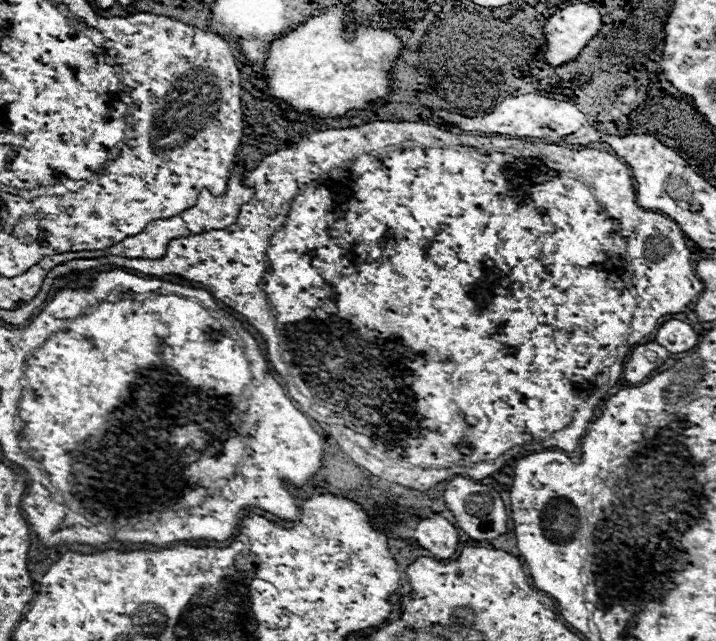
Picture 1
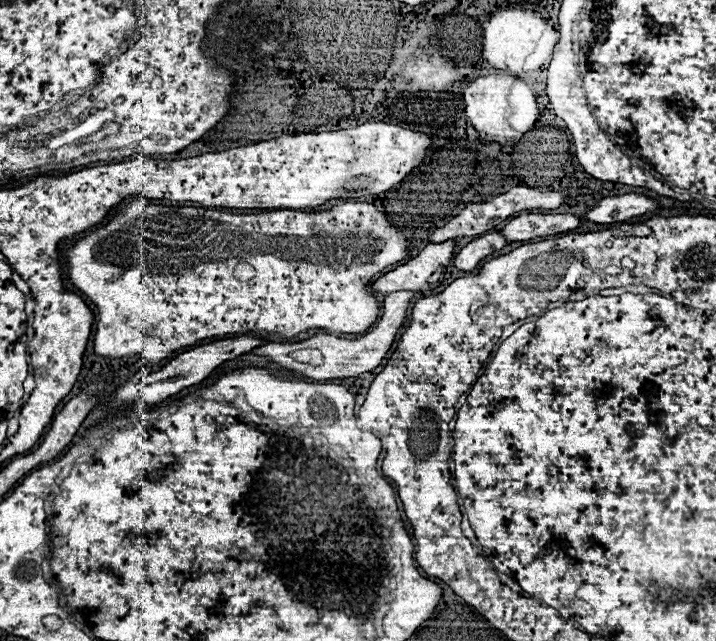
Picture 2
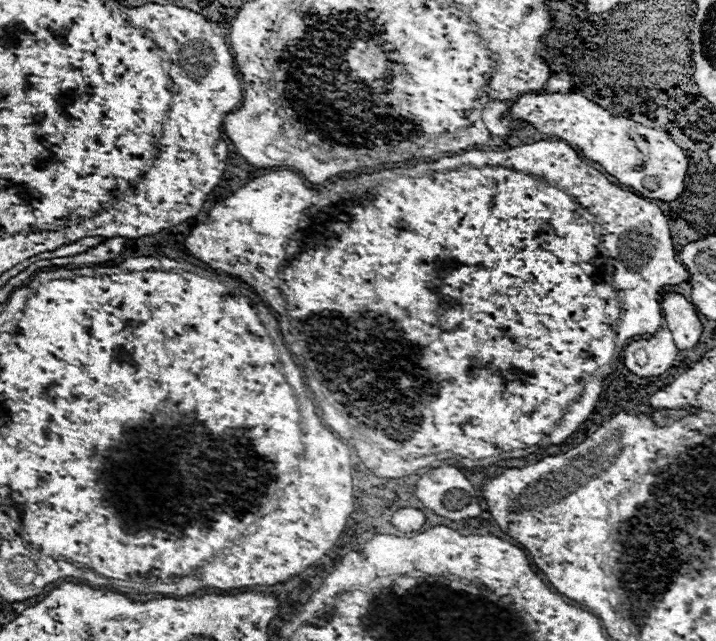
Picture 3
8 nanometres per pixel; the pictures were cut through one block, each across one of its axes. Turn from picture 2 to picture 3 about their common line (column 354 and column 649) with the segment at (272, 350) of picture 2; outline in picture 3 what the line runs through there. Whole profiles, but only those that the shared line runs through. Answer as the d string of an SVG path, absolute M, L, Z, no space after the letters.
M662 328L654 336L630 342L624 348L624 366L638 374L638 376L658 376L666 372L674 358L678 354L678 348L672 340L672 332Z

